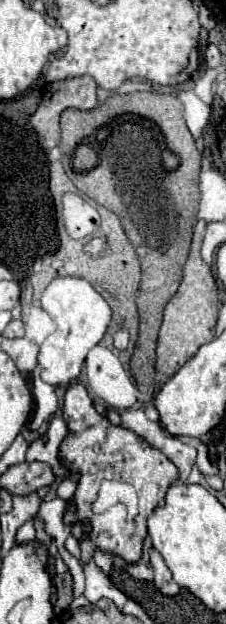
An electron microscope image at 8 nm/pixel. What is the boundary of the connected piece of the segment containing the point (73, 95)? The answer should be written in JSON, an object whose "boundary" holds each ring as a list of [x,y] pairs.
{"boundary":[[[89,75],[47,85],[37,111],[29,117],[29,123],[37,131],[43,149],[53,149],[59,143],[59,115],[65,109],[75,107],[87,111],[97,105],[95,91],[97,85]]]}

